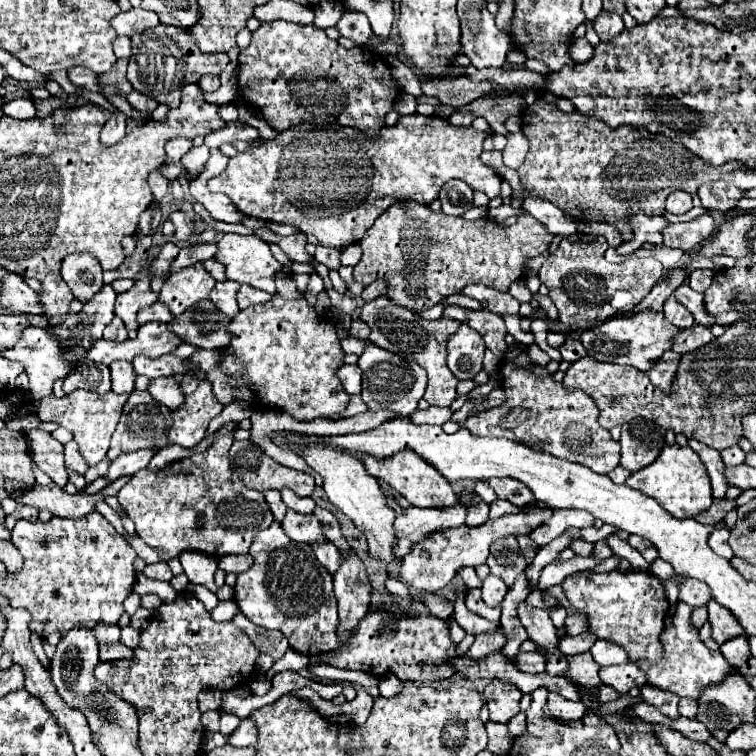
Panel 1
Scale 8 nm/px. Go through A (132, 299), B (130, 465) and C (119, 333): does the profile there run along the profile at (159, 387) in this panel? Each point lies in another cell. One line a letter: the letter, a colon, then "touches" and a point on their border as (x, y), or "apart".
A: apart
B: apart
C: apart

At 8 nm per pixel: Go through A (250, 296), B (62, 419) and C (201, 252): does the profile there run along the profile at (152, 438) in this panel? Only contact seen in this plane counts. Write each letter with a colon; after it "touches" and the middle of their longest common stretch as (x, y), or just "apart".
A: apart
B: touches (116, 424)
C: apart

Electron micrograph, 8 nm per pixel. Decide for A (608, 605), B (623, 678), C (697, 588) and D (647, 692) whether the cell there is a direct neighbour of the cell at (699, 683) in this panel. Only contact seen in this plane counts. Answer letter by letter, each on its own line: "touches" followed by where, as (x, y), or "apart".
A: touches (662, 647)
B: touches (645, 674)
C: touches (685, 603)
D: touches (663, 689)

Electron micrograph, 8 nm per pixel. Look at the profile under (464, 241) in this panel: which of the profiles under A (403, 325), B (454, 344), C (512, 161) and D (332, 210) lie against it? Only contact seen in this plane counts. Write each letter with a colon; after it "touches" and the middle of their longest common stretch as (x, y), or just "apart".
A: touches (400, 306)
B: apart
C: apart
D: touches (386, 209)

